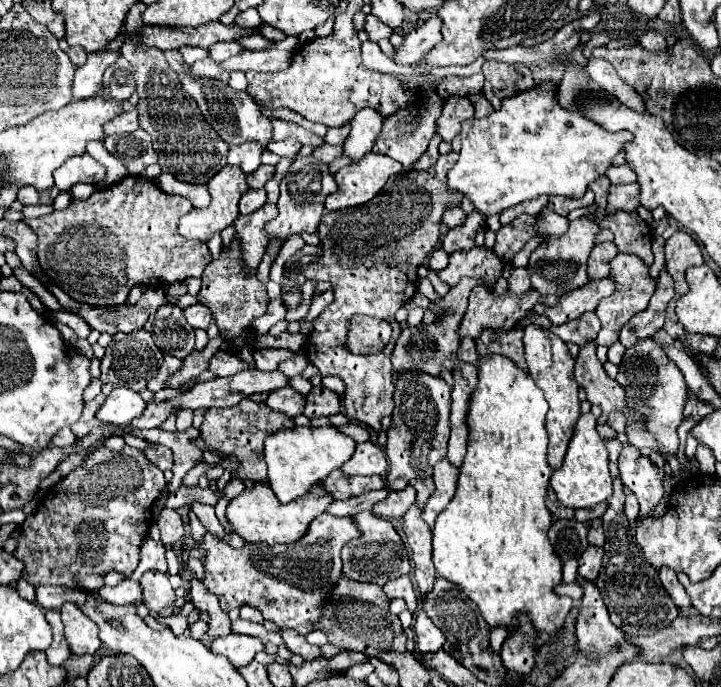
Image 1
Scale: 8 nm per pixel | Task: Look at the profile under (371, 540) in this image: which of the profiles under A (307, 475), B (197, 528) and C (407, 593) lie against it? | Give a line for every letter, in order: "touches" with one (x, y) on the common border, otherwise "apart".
A: apart
B: apart
C: touches (392, 579)

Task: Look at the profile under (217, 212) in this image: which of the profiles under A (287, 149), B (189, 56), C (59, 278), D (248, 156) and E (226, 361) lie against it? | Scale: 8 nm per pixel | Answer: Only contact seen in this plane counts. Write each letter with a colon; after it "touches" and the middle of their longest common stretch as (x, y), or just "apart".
A: apart
B: apart
C: touches (183, 235)
D: touches (237, 168)
E: apart

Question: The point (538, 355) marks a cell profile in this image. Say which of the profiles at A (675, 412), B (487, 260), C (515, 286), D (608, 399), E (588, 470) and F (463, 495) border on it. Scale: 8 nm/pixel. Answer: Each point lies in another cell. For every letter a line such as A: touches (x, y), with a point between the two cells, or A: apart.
A: apart
B: apart
C: apart
D: touches (573, 375)
E: touches (569, 443)
F: touches (545, 417)

